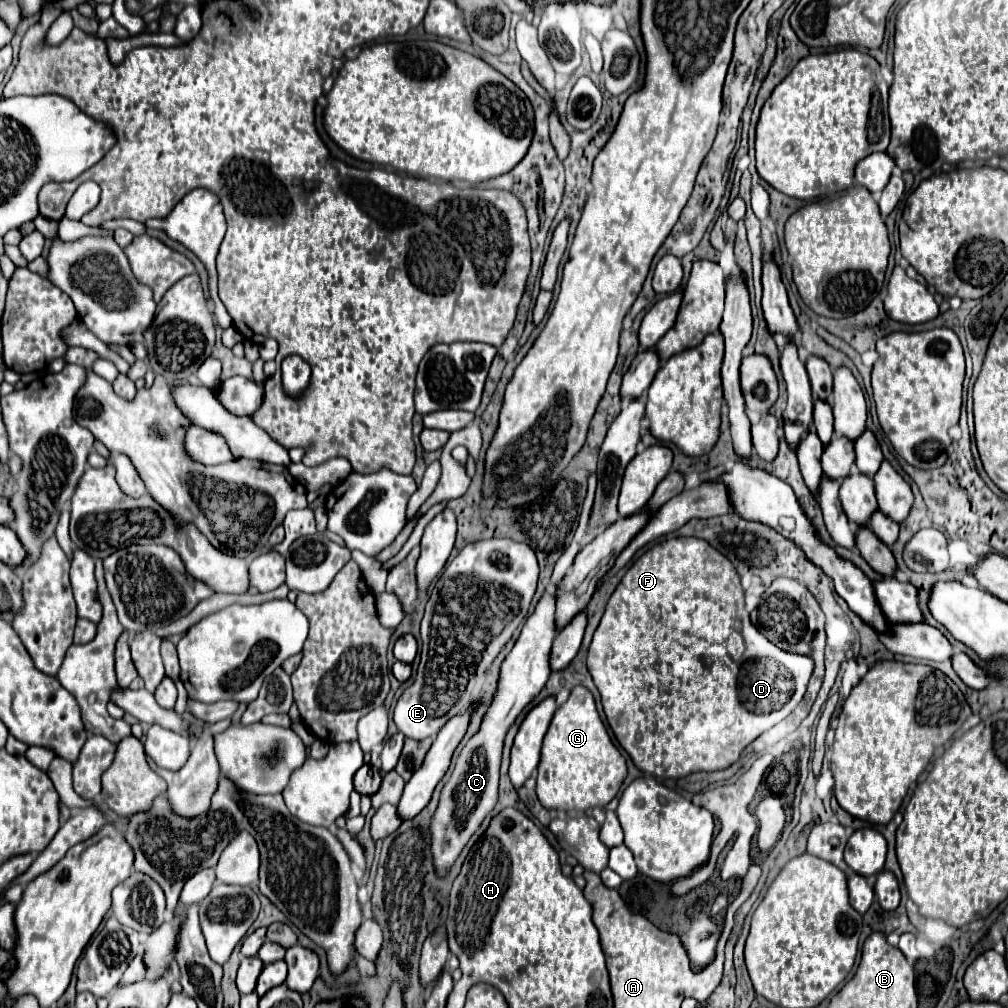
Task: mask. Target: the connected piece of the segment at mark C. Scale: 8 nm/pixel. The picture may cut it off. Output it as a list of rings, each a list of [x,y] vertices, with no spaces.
[[[555,588],[551,592],[545,592],[541,600],[535,606],[535,612],[527,618],[513,650],[505,658],[501,666],[501,678],[499,688],[495,694],[495,700],[491,708],[487,710],[481,730],[467,742],[467,746],[461,750],[455,770],[445,784],[439,800],[439,808],[431,822],[431,854],[435,860],[437,872],[445,874],[471,834],[481,826],[483,818],[493,810],[497,804],[497,786],[499,786],[499,764],[501,764],[501,750],[503,750],[503,738],[507,734],[507,728],[515,722],[519,712],[541,692],[549,678],[549,656],[551,646],[557,636],[555,628]]]

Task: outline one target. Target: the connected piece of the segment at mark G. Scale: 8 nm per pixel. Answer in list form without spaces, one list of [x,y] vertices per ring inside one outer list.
[[[575,686],[571,690],[571,696],[565,704],[561,704],[551,720],[551,726],[545,734],[543,748],[541,748],[541,762],[537,768],[537,798],[545,808],[565,810],[565,812],[585,812],[593,806],[607,806],[613,796],[619,792],[623,780],[627,776],[627,764],[621,752],[611,742],[599,712],[595,708],[593,694],[585,686]]]

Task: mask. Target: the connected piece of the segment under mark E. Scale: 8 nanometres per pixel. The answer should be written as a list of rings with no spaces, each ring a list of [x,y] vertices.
[[[509,538],[467,544],[453,558],[439,576],[425,608],[421,622],[423,658],[415,682],[399,696],[395,706],[393,720],[399,732],[413,740],[435,736],[449,720],[447,712],[469,702],[473,692],[471,676],[475,686],[477,676],[495,660],[521,618],[527,616],[537,576],[535,552],[527,544]]]

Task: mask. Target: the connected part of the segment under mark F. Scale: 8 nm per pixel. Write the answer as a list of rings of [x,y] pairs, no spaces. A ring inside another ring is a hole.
[[[669,538],[651,546],[625,572],[611,594],[589,646],[587,668],[601,692],[603,712],[635,766],[657,778],[729,768],[757,736],[785,720],[801,702],[813,674],[813,658],[771,644],[749,620],[733,564],[701,538]],[[745,660],[777,660],[793,676],[793,696],[777,712],[749,712],[737,696],[737,672]]]

